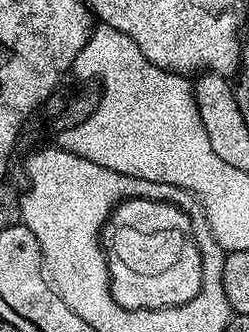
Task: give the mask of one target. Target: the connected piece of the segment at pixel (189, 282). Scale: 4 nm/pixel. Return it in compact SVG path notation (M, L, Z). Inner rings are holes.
M126 198L113 207L105 227L101 229L101 247L105 249L105 259L109 265L109 287L115 300L125 310L158 310L187 304L187 300L201 291L199 276L203 276L203 272L199 272L201 254L195 254L196 246L191 220L182 210L170 202ZM131 254L135 258L141 258L139 262L153 262L151 254L155 254L155 260L159 260L159 270L153 274L149 268L147 274L147 268L141 266L137 268L135 282L135 272L129 272L127 276L127 268L123 270L123 266L131 264L131 260L123 260L123 256Z

